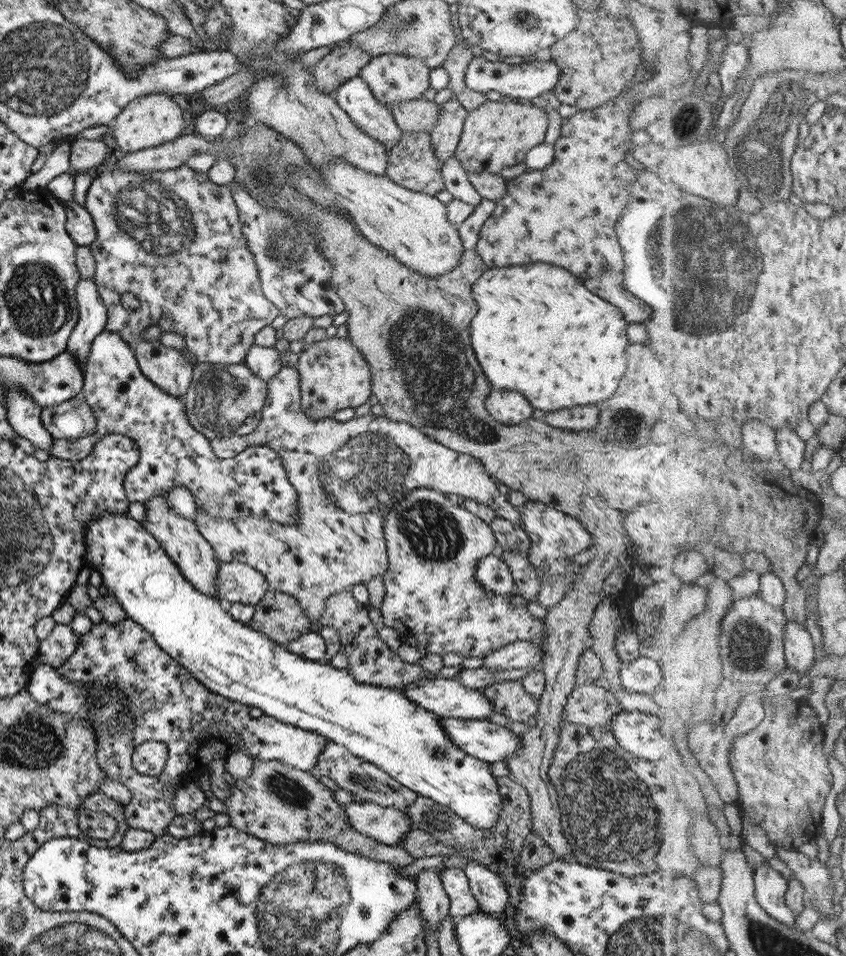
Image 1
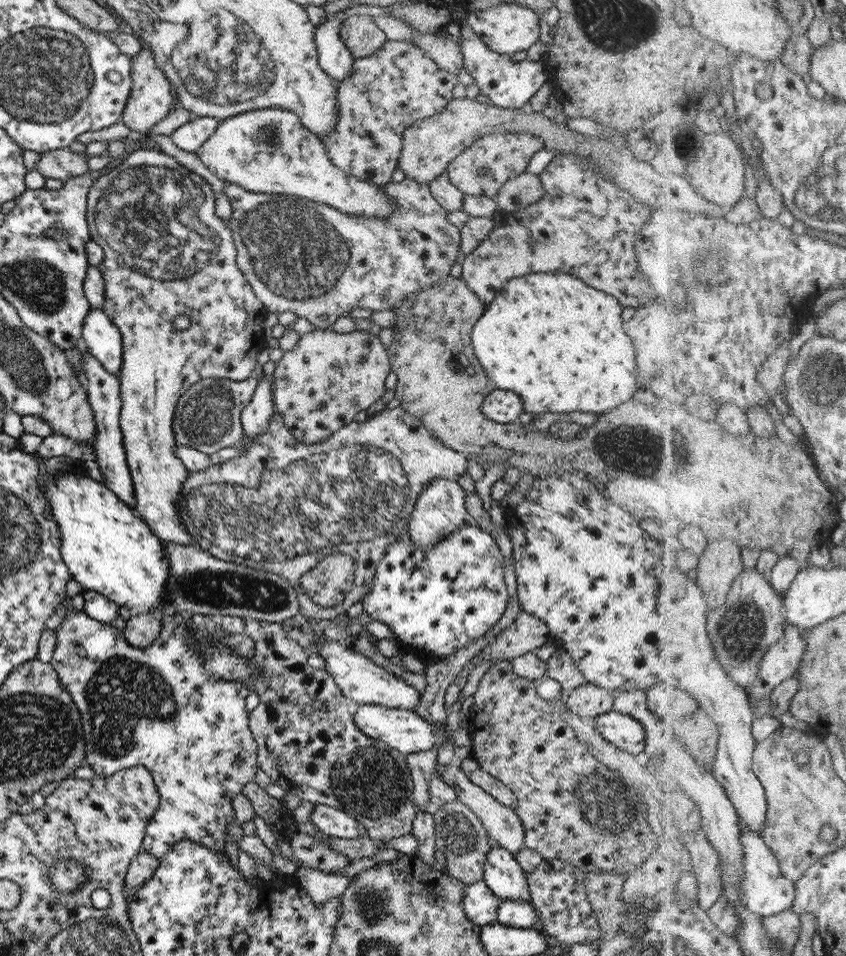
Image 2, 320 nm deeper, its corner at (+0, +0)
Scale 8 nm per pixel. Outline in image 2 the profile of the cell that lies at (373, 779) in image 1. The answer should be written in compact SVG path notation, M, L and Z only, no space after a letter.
M248 619L245 620L242 633L247 635L254 642L254 659L252 662L254 662L254 665L258 666L265 674L265 681L257 680L252 684L252 686L254 686L252 690L260 697L260 704L248 713L248 727L252 734L252 738L256 742L256 761L258 768L269 776L271 783L280 786L287 793L295 794L301 801L311 802L313 805L324 804L332 806L348 814L351 818L354 818L359 824L365 827L366 835L373 840L388 841L391 840L391 838L399 838L399 836L411 833L412 820L416 810L414 802L412 801L412 776L410 775L409 768L407 768L405 756L402 752L391 748L384 742L369 738L360 730L357 730L357 727L352 721L356 705L350 700L347 700L343 691L335 684L331 675L324 668L314 669L307 664L307 657L312 651L309 648L302 649L294 640L288 639L280 623Z

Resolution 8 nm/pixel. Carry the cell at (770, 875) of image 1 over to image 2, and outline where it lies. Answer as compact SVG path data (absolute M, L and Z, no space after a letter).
M742 819L741 829L744 877L740 882L740 900L749 911L761 917L774 916L790 910L796 897L795 881L784 875L775 851L764 841L760 832L743 826Z

